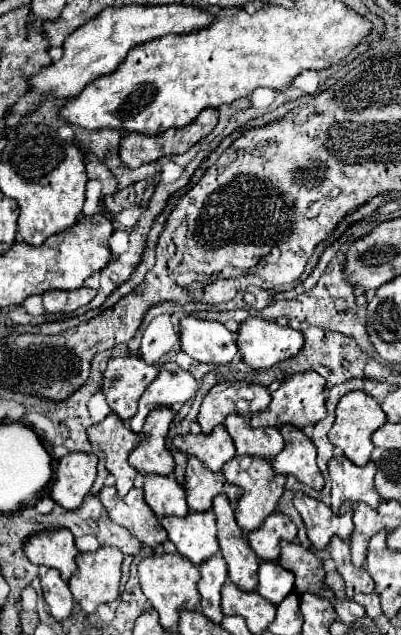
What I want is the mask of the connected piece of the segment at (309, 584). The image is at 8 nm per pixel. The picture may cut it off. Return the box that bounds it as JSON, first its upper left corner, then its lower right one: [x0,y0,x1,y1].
[279,542,333,600]

